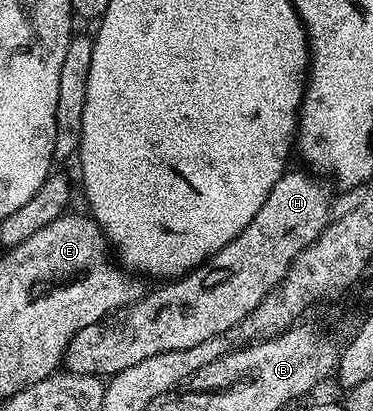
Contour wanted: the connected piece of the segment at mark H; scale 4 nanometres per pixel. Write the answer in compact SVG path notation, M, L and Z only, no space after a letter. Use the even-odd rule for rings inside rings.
M293 170L276 180L272 192L268 192L268 200L264 200L260 212L252 216L252 224L248 224L248 228L244 228L244 232L240 232L232 244L220 248L220 252L216 252L195 270L159 285L162 286L159 290L151 294L149 291L137 302L113 310L96 324L88 324L88 328L80 328L66 349L65 369L71 374L101 372L106 376L124 372L124 368L132 368L132 364L140 364L140 360L148 360L148 356L160 356L160 352L180 352L195 344L204 344L204 340L227 334L232 327L240 324L240 320L247 318L284 280L294 258L300 256L306 246L311 246L332 221L331 191L326 191L325 184L317 182L313 173L301 174Z

